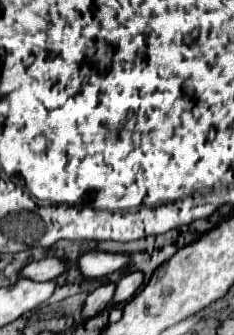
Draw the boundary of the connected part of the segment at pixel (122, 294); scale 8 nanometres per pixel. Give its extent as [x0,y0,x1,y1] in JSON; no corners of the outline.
[113,270,145,304]

